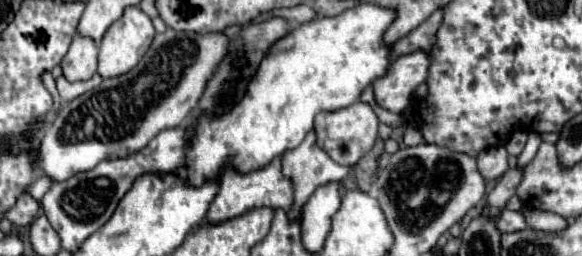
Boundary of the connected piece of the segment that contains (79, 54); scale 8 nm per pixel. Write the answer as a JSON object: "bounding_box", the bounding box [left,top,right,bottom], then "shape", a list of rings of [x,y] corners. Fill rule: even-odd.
{"bounding_box":[60,36,98,82],"shape":[[[74,36],[72,46],[60,64],[64,78],[70,82],[90,80],[96,74],[96,56],[98,56],[98,46],[94,44],[94,40],[84,36]]]}

